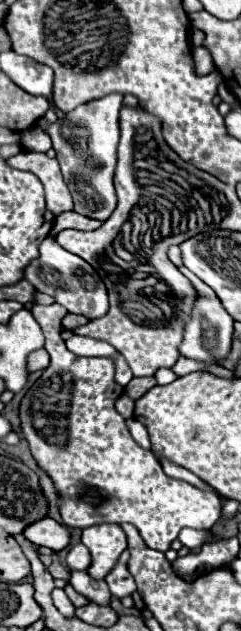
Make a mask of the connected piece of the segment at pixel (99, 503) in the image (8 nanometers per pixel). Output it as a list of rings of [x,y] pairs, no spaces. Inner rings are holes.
[[[34,304],[30,312],[44,332],[44,338],[46,338],[44,348],[50,354],[50,366],[30,386],[30,390],[20,402],[20,426],[22,426],[22,436],[30,444],[30,452],[34,460],[50,474],[54,482],[54,488],[60,496],[60,512],[62,512],[64,524],[70,528],[72,526],[88,528],[102,522],[116,522],[116,524],[130,522],[138,528],[148,548],[160,550],[160,552],[170,550],[170,544],[176,540],[180,528],[196,528],[196,530],[212,528],[220,518],[220,510],[222,510],[220,498],[214,492],[206,492],[206,490],[194,488],[188,482],[168,478],[162,472],[162,466],[156,460],[156,456],[134,442],[132,434],[126,428],[126,420],[116,412],[114,402],[124,394],[124,388],[114,382],[114,362],[110,358],[80,358],[66,348],[64,340],[60,338],[60,328],[62,328],[60,322],[68,310],[64,310],[60,304],[50,304],[50,306]],[[64,416],[68,418],[66,420],[68,441],[65,446],[60,447],[56,444],[64,444]]]

